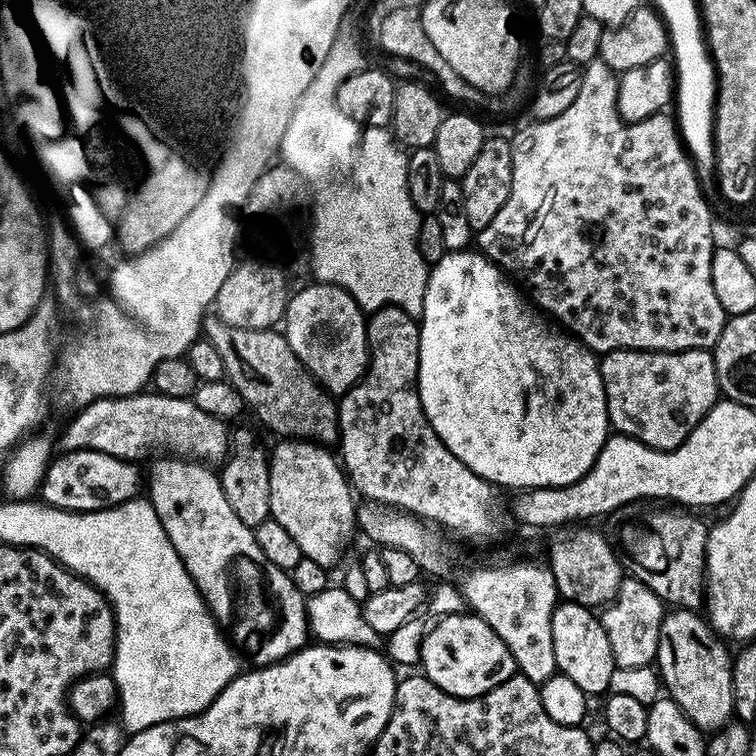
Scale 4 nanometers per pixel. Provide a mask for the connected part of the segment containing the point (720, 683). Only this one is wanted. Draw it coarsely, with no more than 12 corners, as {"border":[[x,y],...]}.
{"border":[[672,610],[655,667],[701,730],[733,719],[732,656],[703,615]]}

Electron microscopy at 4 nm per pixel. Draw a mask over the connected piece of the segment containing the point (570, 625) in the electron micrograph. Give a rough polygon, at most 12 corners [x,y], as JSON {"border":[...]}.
{"border":[[560,602],[550,634],[559,675],[589,697],[617,667],[601,617]]}

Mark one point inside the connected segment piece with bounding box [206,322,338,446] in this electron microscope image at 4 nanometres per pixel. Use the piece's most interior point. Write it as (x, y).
(271, 379)

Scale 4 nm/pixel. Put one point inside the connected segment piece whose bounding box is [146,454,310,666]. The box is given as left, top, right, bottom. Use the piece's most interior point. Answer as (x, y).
(268, 615)

